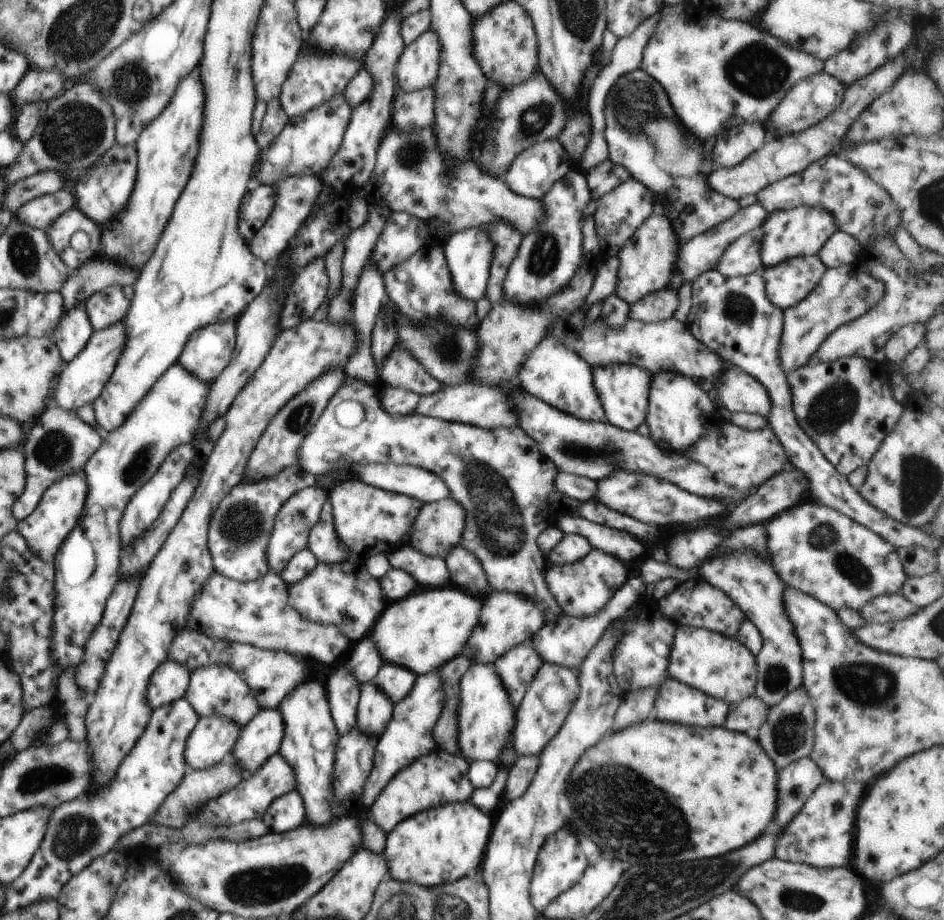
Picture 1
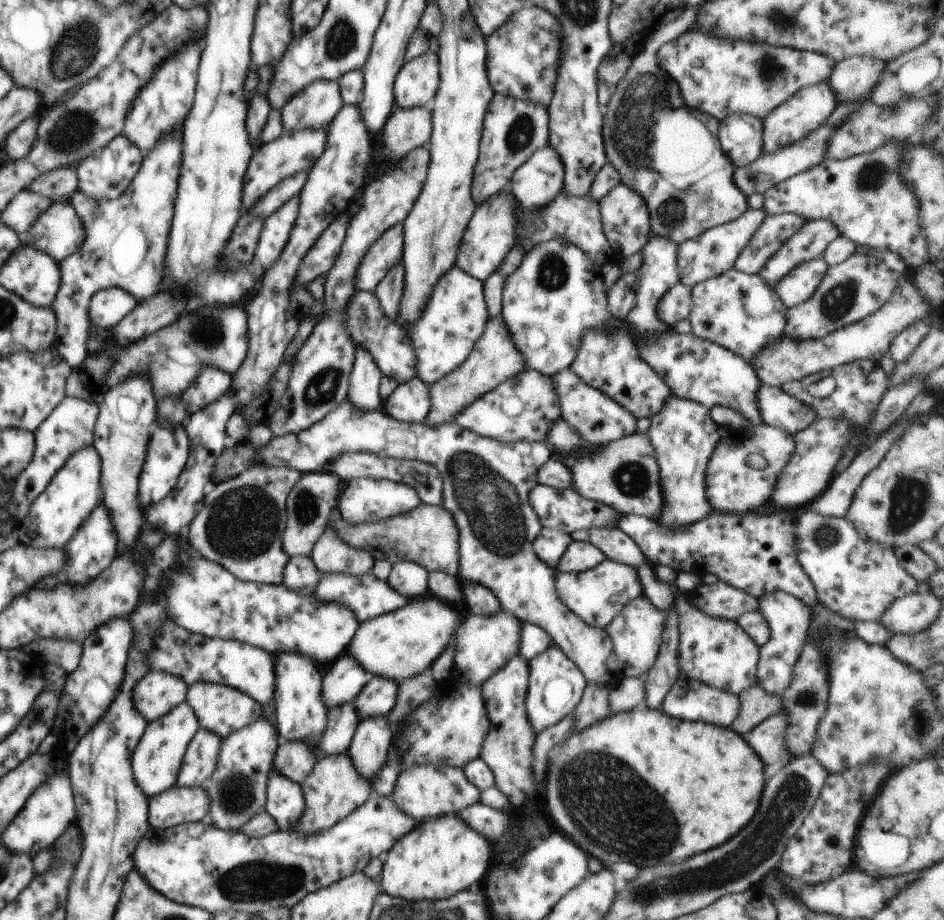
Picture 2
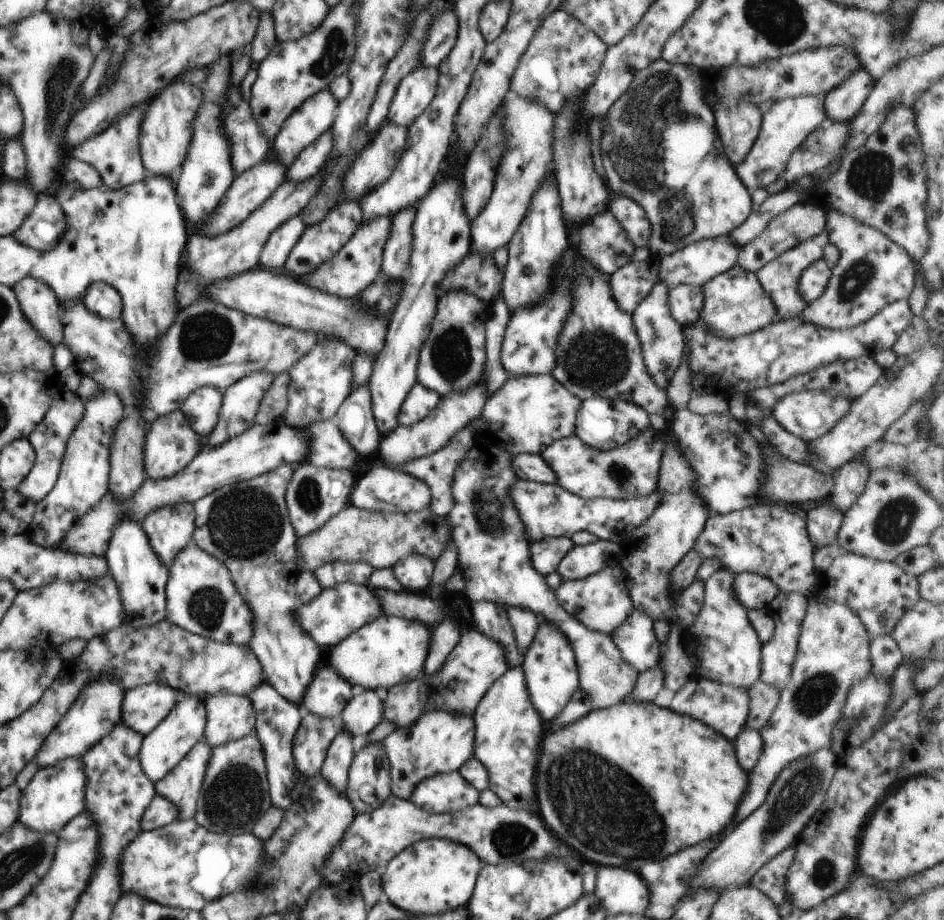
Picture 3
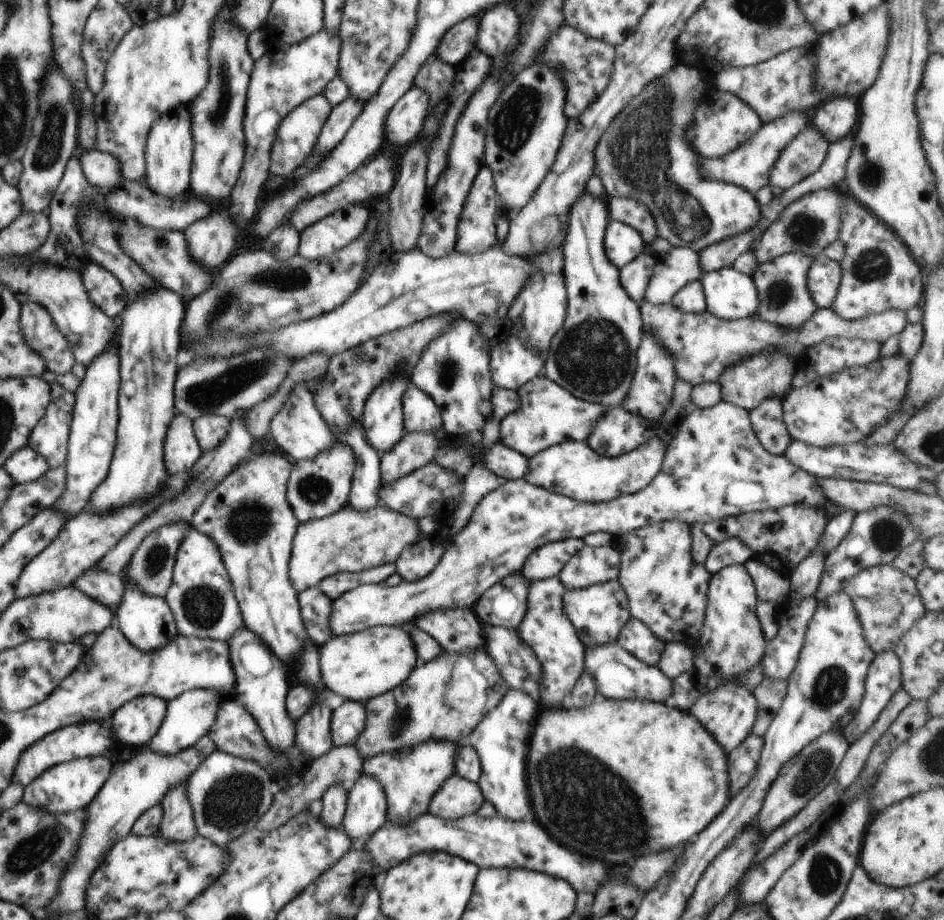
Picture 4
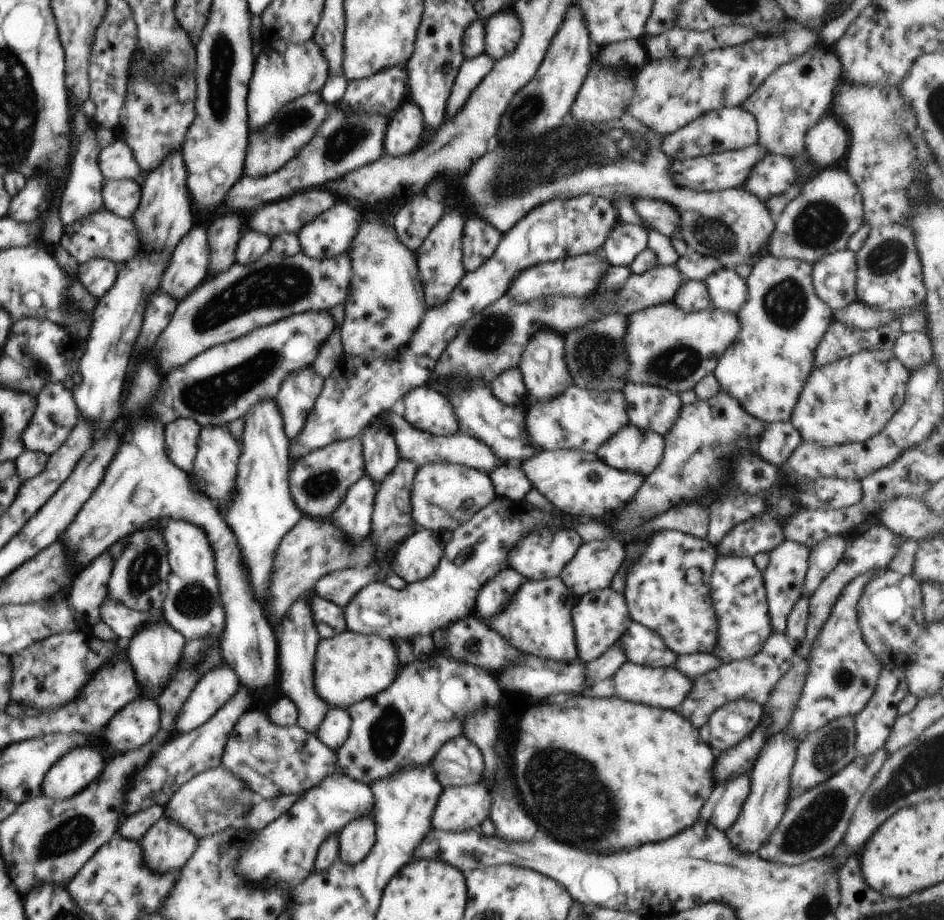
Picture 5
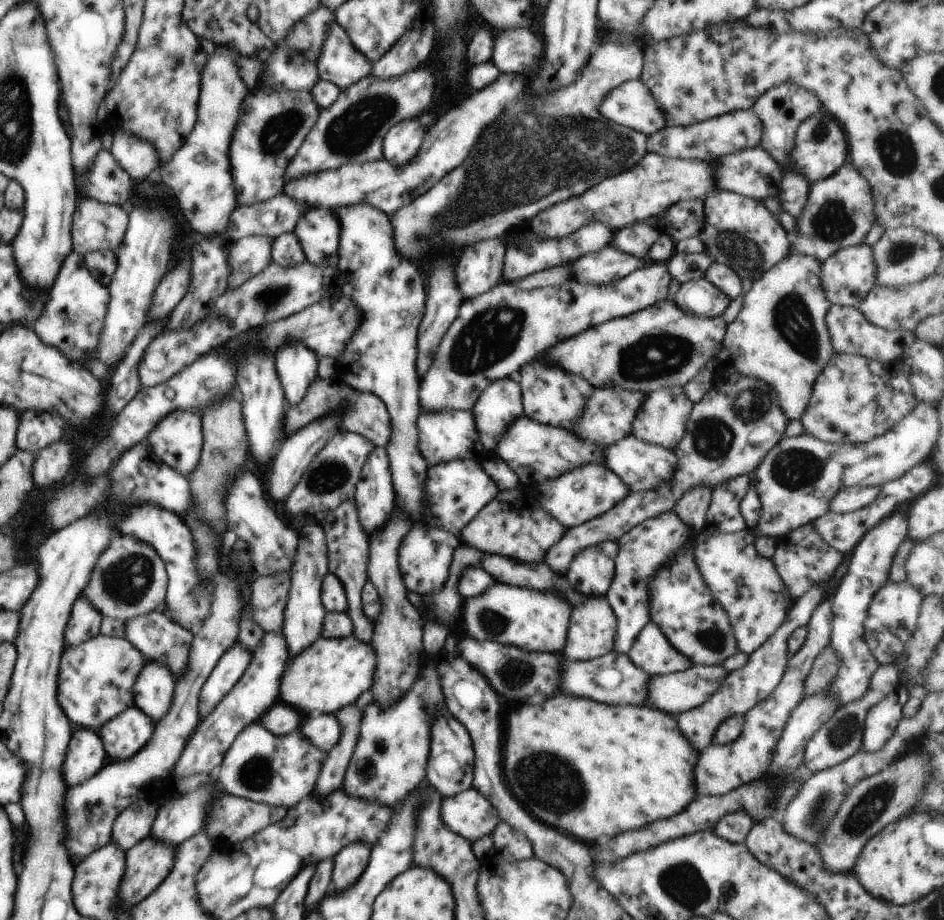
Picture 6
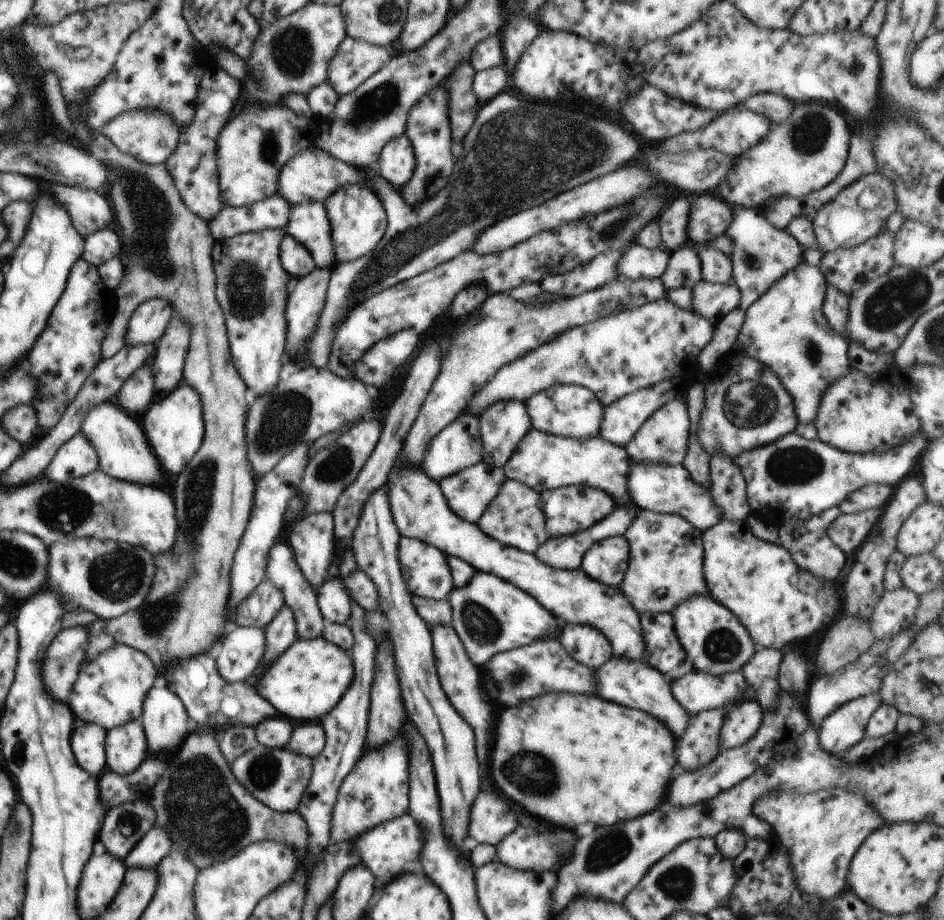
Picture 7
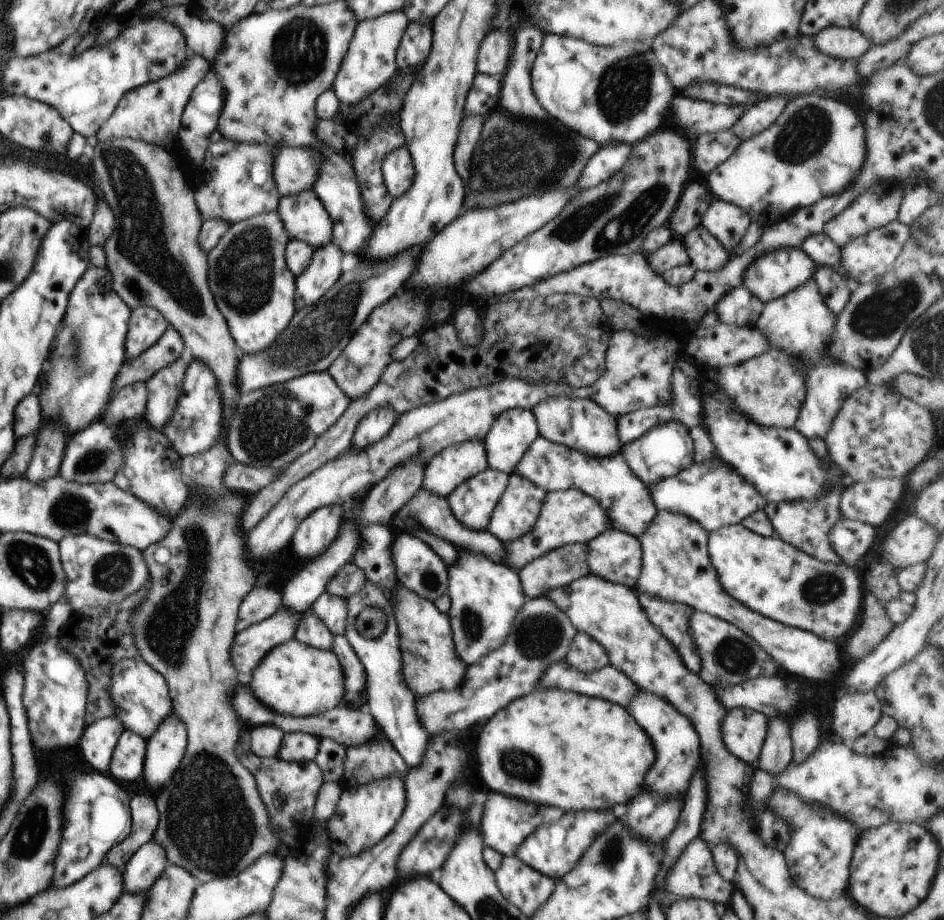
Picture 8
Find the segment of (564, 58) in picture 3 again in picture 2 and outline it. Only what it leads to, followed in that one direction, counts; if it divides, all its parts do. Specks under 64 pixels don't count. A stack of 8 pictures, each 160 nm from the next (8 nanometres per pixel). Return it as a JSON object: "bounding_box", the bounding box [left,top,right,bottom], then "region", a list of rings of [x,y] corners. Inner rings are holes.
{"bounding_box":[486,8,560,106],"region":[[[524,8],[516,12],[500,30],[496,30],[486,44],[488,46],[488,78],[496,92],[506,96],[534,100],[536,104],[548,106],[554,94],[560,40],[558,40],[558,18],[544,8]]]}

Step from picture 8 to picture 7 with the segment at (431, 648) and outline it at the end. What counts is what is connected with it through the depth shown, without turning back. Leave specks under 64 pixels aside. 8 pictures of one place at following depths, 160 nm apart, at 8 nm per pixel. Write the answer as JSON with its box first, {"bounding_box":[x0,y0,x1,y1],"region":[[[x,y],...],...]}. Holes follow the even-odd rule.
{"bounding_box":[430,624,492,760],"region":[[[440,624],[432,626],[430,634],[432,634],[432,642],[434,642],[436,670],[438,670],[438,678],[440,678],[442,690],[446,692],[446,696],[452,702],[452,706],[456,708],[456,712],[474,728],[478,758],[484,760],[488,756],[488,740],[490,740],[488,732],[492,730],[492,704],[490,704],[490,700],[486,698],[486,694],[482,690],[478,668],[466,656],[464,646],[458,640],[458,636],[456,636],[452,626],[440,626]]]}

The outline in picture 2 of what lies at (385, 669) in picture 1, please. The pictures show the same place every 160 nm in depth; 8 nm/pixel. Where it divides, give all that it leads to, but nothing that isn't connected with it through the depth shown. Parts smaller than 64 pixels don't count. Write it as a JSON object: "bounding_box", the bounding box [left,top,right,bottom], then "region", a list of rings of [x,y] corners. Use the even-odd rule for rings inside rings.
{"bounding_box":[352,676,397,720],"region":[[[370,676],[352,702],[359,720],[389,715],[396,704],[397,686],[389,679]]]}

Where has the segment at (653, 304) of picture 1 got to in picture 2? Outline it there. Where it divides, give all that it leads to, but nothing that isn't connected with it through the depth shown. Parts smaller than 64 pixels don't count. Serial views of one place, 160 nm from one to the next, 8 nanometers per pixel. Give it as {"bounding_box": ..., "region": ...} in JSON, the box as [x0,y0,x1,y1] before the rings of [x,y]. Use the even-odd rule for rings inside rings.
{"bounding_box":[657,284,692,328],"region":[[[675,284],[659,300],[657,313],[659,319],[662,319],[672,328],[680,320],[689,318],[692,308],[692,289],[685,284]]]}

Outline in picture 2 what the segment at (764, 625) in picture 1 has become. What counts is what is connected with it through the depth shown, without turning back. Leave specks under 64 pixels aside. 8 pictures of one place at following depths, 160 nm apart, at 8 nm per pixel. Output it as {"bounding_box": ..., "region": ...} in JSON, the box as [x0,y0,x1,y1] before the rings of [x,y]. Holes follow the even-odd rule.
{"bounding_box":[757,591,811,696],"region":[[[784,591],[765,594],[759,597],[759,611],[769,624],[771,635],[769,641],[760,649],[757,664],[757,684],[766,692],[781,696],[793,680],[794,665],[800,658],[811,622],[811,607],[806,606],[799,598]]]}

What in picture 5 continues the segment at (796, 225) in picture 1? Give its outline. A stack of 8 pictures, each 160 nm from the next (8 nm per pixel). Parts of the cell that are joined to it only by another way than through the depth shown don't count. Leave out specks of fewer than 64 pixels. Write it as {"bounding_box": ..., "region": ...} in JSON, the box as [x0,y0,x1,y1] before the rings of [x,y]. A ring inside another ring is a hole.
{"bounding_box":[713,254,834,423],"region":[[[765,254],[760,257],[756,264],[752,267],[752,271],[747,278],[747,301],[744,306],[740,307],[736,316],[740,323],[740,332],[738,332],[737,339],[724,351],[724,354],[716,360],[715,369],[713,373],[718,379],[719,385],[724,392],[727,392],[731,397],[734,397],[746,410],[749,415],[754,418],[763,420],[765,423],[779,423],[788,422],[791,420],[792,411],[798,402],[803,386],[806,384],[810,373],[816,368],[815,366],[815,352],[817,346],[820,344],[822,337],[828,330],[828,327],[833,322],[834,310],[832,310],[817,294],[813,285],[813,265],[809,262],[800,259],[778,258],[772,254]]]}

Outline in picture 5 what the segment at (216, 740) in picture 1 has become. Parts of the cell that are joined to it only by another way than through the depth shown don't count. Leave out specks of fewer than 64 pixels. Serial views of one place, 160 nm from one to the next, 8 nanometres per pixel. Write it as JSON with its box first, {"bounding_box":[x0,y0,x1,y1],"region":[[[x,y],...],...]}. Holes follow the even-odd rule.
{"bounding_box":[140,814,198,875],"region":[[[164,814],[140,840],[145,865],[161,875],[180,871],[196,850],[198,841],[189,830]]]}

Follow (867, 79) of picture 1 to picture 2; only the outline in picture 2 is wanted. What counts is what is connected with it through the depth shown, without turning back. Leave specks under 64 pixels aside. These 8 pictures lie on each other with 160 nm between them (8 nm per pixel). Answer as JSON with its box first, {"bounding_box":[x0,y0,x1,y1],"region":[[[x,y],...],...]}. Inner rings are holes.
{"bounding_box":[733,103,860,197],"region":[[[860,103],[854,104],[840,104],[836,106],[836,110],[832,112],[830,118],[814,132],[811,132],[806,138],[795,142],[793,145],[778,149],[775,153],[767,155],[760,155],[753,163],[743,167],[735,167],[733,174],[736,186],[745,194],[746,197],[754,192],[764,194],[770,190],[775,184],[780,184],[782,181],[788,180],[790,177],[804,172],[814,165],[820,164],[824,160],[827,142],[830,135],[833,135],[836,130],[834,126],[840,124],[856,106]]]}

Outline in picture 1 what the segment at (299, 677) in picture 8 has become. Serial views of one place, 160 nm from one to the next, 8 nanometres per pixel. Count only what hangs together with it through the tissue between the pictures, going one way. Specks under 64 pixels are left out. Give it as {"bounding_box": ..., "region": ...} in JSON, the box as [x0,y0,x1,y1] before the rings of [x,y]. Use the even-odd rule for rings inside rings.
{"bounding_box":[368,586,483,676],"region":[[[458,586],[432,588],[413,596],[407,596],[406,602],[388,604],[388,610],[380,616],[368,638],[378,648],[384,663],[398,664],[420,676],[436,671],[462,652],[483,604],[482,600],[458,590]]]}

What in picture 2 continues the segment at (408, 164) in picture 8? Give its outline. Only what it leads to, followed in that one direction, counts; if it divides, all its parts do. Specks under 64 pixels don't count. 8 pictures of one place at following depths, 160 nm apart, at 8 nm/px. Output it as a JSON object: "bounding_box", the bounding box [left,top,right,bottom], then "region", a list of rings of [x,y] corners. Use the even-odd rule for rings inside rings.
{"bounding_box":[393,53,438,109],"region":[[[426,53],[414,60],[405,61],[393,84],[395,108],[413,109],[414,106],[426,106],[430,100],[434,100],[438,84],[438,54]]]}

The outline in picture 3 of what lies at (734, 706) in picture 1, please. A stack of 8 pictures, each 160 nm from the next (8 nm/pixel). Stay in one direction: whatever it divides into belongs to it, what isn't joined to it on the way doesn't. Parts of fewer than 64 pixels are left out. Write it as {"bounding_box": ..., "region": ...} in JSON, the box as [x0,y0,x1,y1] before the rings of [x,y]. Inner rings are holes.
{"bounding_box":[746,679,780,731],"region":[[[758,679],[748,689],[749,715],[746,728],[759,731],[767,725],[779,701],[780,690]]]}

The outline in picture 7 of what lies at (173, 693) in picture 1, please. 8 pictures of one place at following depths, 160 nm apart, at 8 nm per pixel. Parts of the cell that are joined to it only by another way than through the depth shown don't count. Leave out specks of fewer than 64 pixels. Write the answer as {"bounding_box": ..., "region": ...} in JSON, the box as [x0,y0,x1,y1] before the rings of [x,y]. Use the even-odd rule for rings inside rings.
{"bounding_box":[106,721,147,772],"region":[[[130,721],[107,731],[106,764],[112,772],[134,772],[146,759],[147,740],[140,721]]]}

